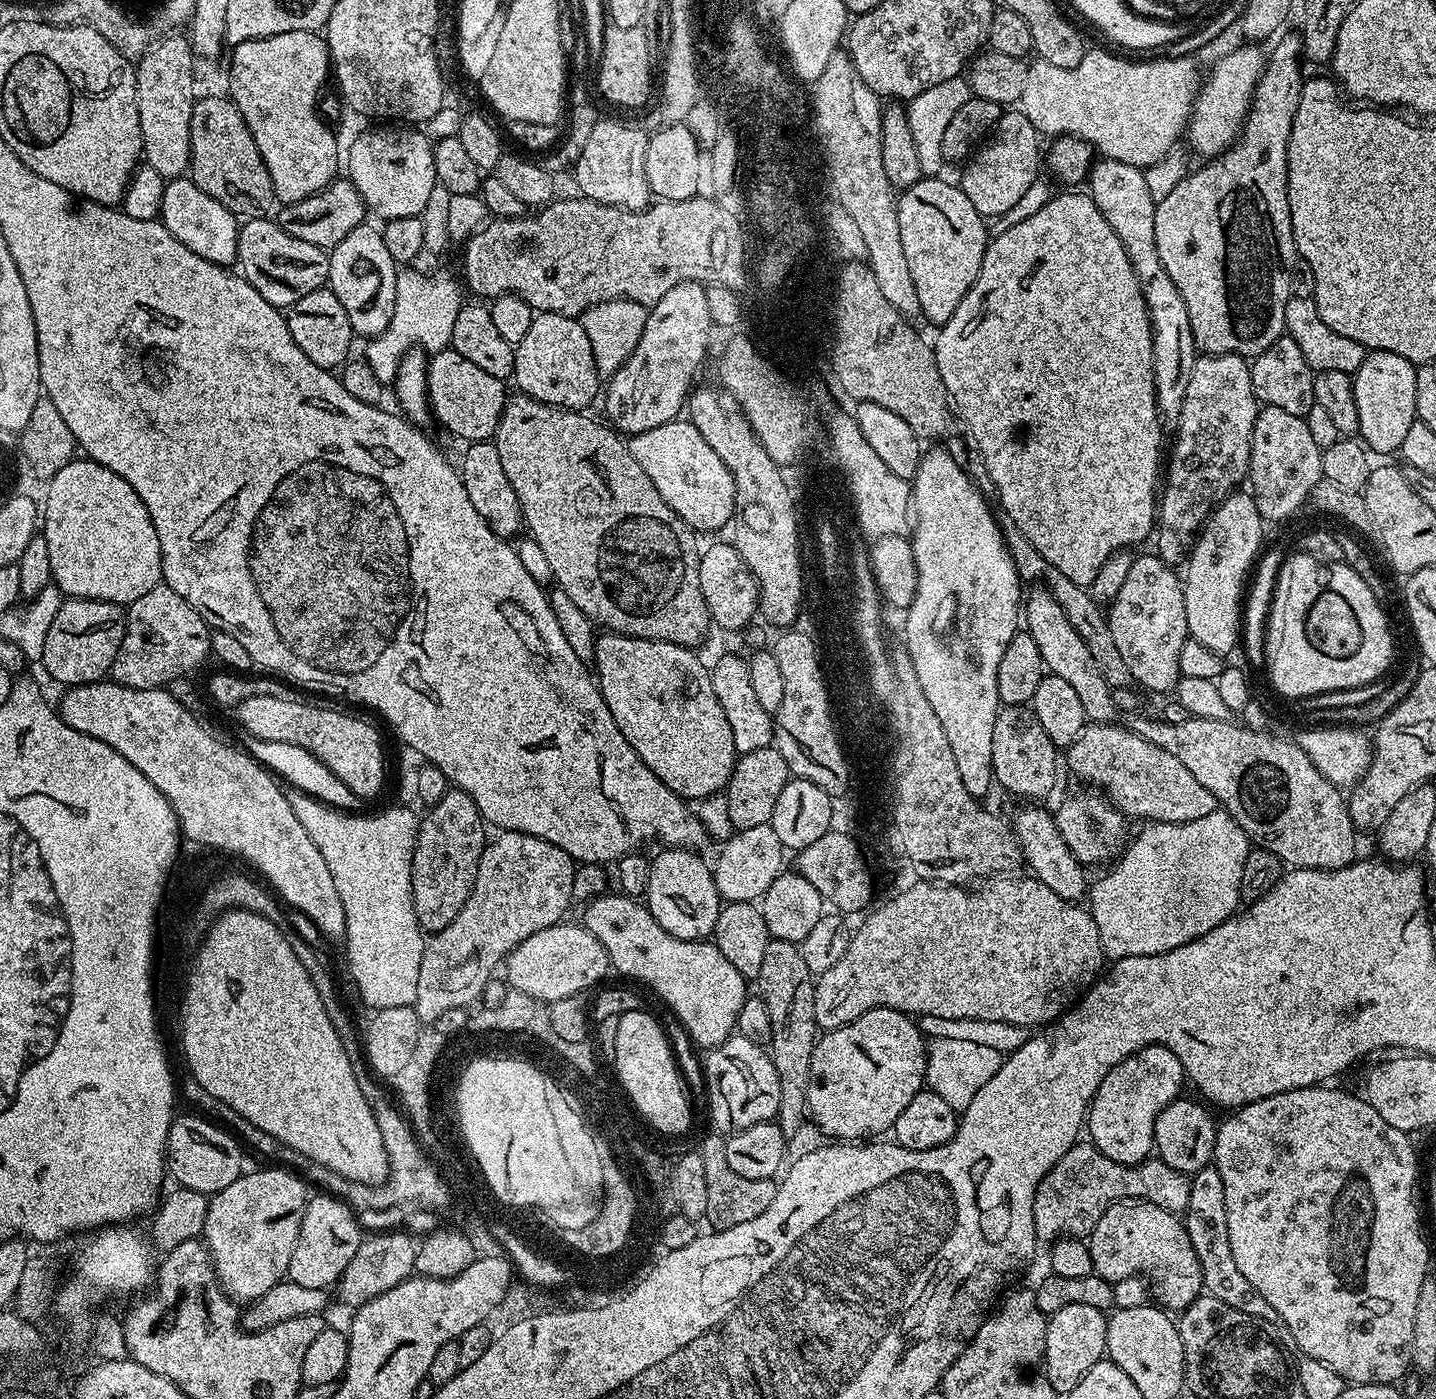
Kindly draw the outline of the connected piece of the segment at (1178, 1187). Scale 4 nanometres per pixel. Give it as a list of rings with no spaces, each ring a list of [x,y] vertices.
[[[1077,1142],[1058,1158],[1052,1169],[1040,1179],[1034,1194],[1034,1230],[1037,1241],[1055,1242],[1061,1238],[1087,1238],[1098,1218],[1111,1204],[1143,1202],[1162,1206],[1162,1210],[1183,1214],[1188,1211],[1191,1179],[1185,1173],[1166,1166],[1158,1158],[1140,1164],[1119,1164],[1106,1158],[1091,1142]]]

